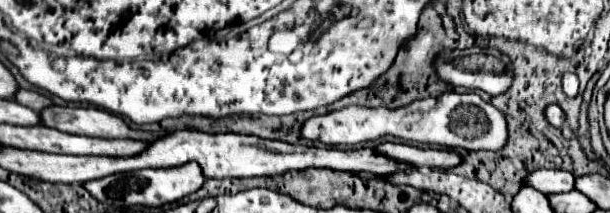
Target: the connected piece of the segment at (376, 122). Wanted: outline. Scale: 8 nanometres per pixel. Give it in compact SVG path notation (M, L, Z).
M446 92L436 98L416 100L408 106L394 108L394 110L348 106L342 110L328 112L324 116L312 116L302 124L300 134L306 140L312 142L320 140L322 144L328 146L360 144L390 134L418 144L434 144L434 146L466 148L466 150L496 150L496 148L504 148L508 138L508 128L506 128L504 114L496 110L492 104L484 102L478 94Z

